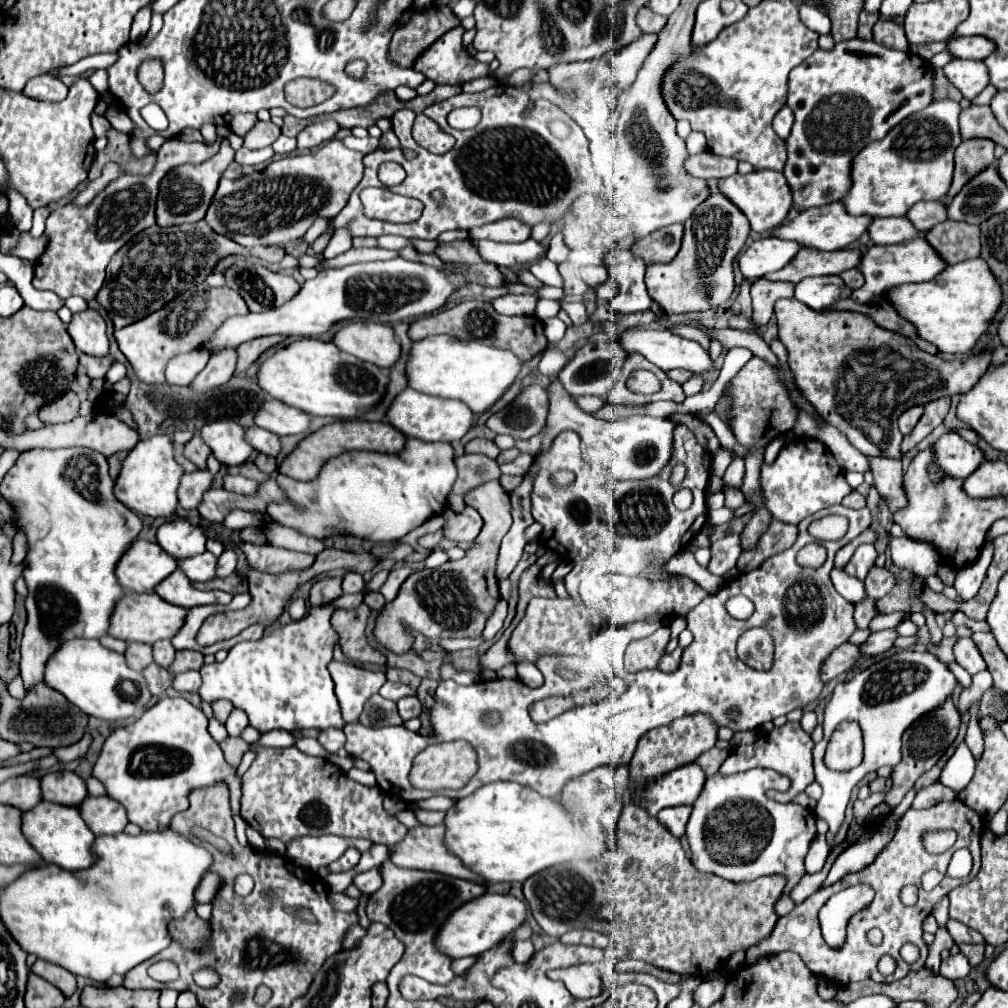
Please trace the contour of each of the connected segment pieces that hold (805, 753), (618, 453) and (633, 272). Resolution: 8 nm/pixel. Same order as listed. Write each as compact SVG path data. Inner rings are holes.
M786 723L782 727L774 727L770 733L764 733L758 737L758 741L750 743L750 745L738 745L730 751L728 759L722 763L720 773L722 775L732 775L732 773L740 773L740 771L748 771L754 767L766 767L772 771L778 771L786 777L790 777L792 785L786 791L792 797L796 797L798 793L802 793L812 781L814 781L814 767L812 767L812 739L810 735L800 727L800 723Z
M556 379L548 383L546 387L548 393L548 419L546 419L546 435L542 437L542 447L538 455L546 453L556 439L566 429L576 431L582 437L584 445L584 455L592 465L598 465L604 469L612 479L616 481L626 481L626 479L648 479L656 475L670 459L672 453L672 431L674 423L668 421L666 417L628 417L628 419L618 419L616 423L596 419L588 413L584 413L570 393L562 387L562 383Z
M610 249L606 253L606 269L614 279L622 279L622 289L610 301L612 311L616 313L634 313L646 311L652 305L652 299L644 285L644 267L646 263L630 249Z

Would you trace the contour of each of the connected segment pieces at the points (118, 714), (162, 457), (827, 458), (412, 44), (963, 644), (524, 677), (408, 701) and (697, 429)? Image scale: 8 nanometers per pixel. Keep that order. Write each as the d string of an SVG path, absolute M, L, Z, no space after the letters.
M74 639L66 641L66 645L60 645L58 653L54 653L46 665L44 683L64 693L64 697L86 715L106 721L140 717L150 699L150 691L142 673L130 669L124 661L124 655L102 647L96 639Z
M154 435L150 439L138 441L138 445L128 453L122 463L120 475L114 481L114 495L120 503L126 503L134 513L148 517L172 517L178 505L178 483L182 477L182 467L174 461L174 447L168 435Z
M798 439L790 445L784 445L774 463L762 463L760 489L764 507L772 513L772 517L784 523L800 523L804 517L840 503L854 491L844 481L844 471L836 463L830 449L814 439Z
M432 5L426 13L414 13L408 25L398 27L392 35L390 59L396 65L412 67L424 49L456 25L460 25L460 19L446 5Z
M958 639L954 645L954 657L956 657L956 663L962 665L970 675L986 669L986 663L972 639Z
M520 661L516 668L518 677L520 677L520 681L522 681L524 685L528 685L528 687L540 687L540 685L544 683L542 673L540 673L533 664Z
M402 697L398 701L398 713L404 721L408 721L412 717L420 717L422 705L420 705L420 701L416 701L416 697Z
M680 413L680 419L678 419L678 421L684 423L686 427L690 427L690 429L694 431L698 443L700 443L704 449L708 449L710 453L714 453L714 451L718 449L718 439L716 439L714 431L712 431L706 423L702 423L700 419L696 419L696 417L692 417L692 415L684 415L684 413Z

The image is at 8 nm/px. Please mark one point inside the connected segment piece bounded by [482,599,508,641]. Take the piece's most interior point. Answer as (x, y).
(496, 620)

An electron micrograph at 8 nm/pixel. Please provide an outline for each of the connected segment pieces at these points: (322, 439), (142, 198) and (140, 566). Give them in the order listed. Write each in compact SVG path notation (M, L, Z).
M350 419L350 421L334 421L330 425L320 427L318 431L310 433L308 437L304 437L296 449L280 463L278 473L288 475L292 479L298 481L310 481L318 475L318 471L322 469L322 465L330 459L336 457L344 451L352 451L352 449L366 449L366 451L378 451L378 453L398 453L402 451L406 443L406 437L396 431L390 423L378 421L378 423L370 423L370 421L358 421L358 419Z
M217 136L215 144L208 147L202 143L184 143L180 139L168 139L156 151L158 159L150 175L120 177L118 181L112 181L106 189L102 189L102 193L98 193L94 201L90 201L90 207L86 209L78 209L76 205L64 205L52 211L46 219L44 229L48 245L34 265L32 285L40 291L54 291L62 299L68 299L72 295L78 295L84 301L94 299L106 279L106 265L110 257L136 233L156 223L154 209L160 179L176 165L206 161L218 152L222 140L223 138Z
M136 539L116 565L118 583L126 591L152 593L154 587L176 571L176 561L158 543Z

